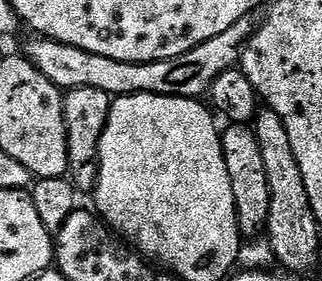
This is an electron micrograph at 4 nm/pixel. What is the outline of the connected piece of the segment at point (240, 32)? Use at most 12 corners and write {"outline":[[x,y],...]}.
{"outline":[[249,17],[179,59],[119,63],[48,39],[28,60],[62,91],[201,99],[255,32]]}

